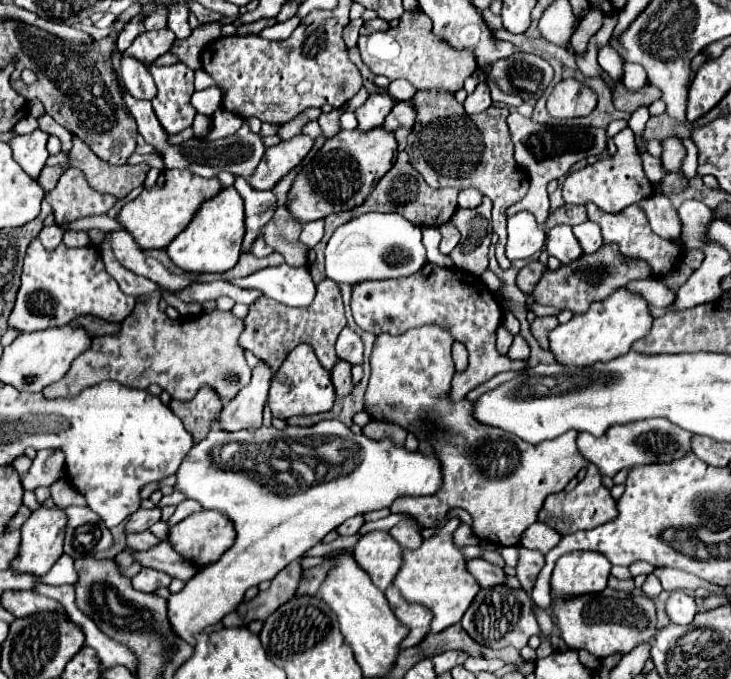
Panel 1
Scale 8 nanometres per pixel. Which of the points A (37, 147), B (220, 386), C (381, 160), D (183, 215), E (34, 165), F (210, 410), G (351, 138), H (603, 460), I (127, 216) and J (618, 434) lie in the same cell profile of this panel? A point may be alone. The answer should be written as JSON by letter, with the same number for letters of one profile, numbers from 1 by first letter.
{"A":1,"B":2,"C":3,"D":4,"E":1,"F":5,"G":3,"H":6,"I":4,"J":6}

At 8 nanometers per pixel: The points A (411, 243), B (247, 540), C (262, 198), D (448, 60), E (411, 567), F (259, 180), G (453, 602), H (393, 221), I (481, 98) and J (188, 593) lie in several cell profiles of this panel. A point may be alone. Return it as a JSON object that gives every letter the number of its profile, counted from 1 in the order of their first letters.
{"A":1,"B":2,"C":3,"D":4,"E":5,"F":6,"G":5,"H":1,"I":7,"J":2}

